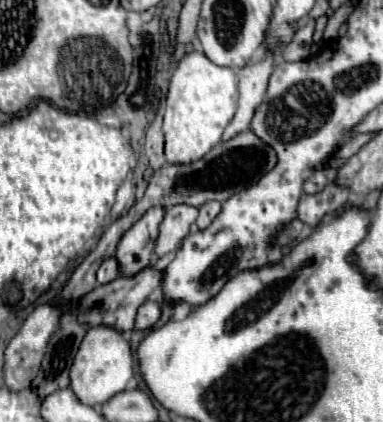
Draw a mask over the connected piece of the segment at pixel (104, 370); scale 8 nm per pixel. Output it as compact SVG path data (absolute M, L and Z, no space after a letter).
M92 327L84 335L70 371L70 387L86 405L102 405L124 391L134 377L134 355L128 337L114 327Z

